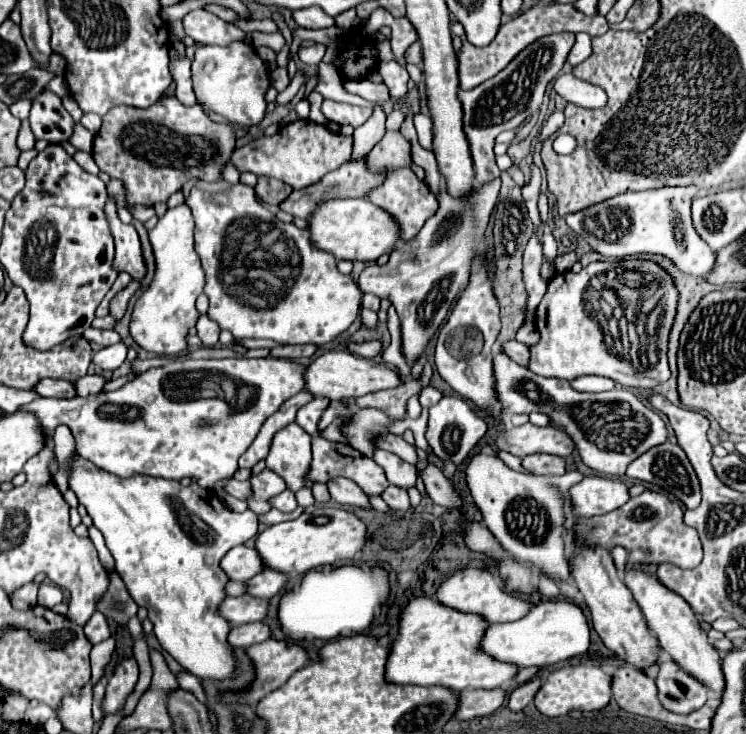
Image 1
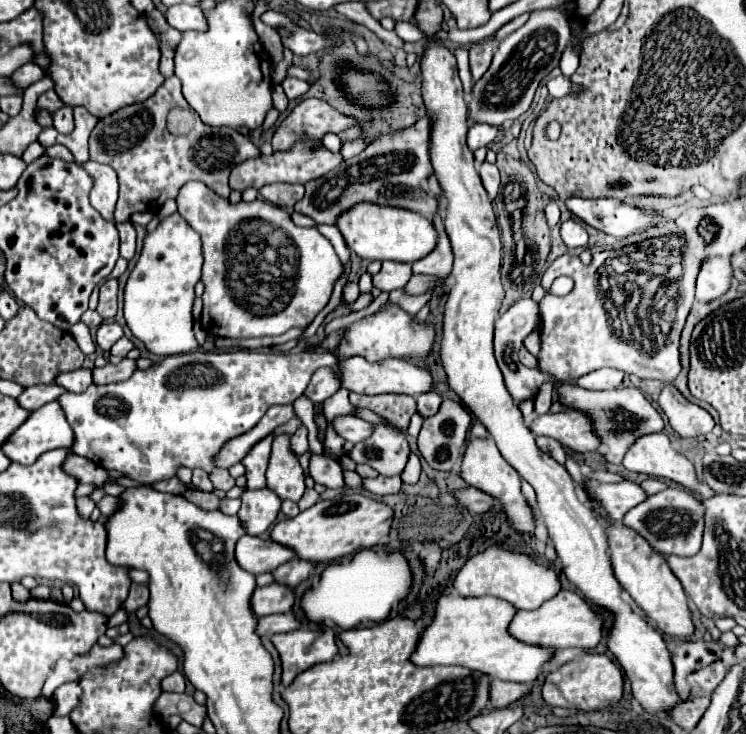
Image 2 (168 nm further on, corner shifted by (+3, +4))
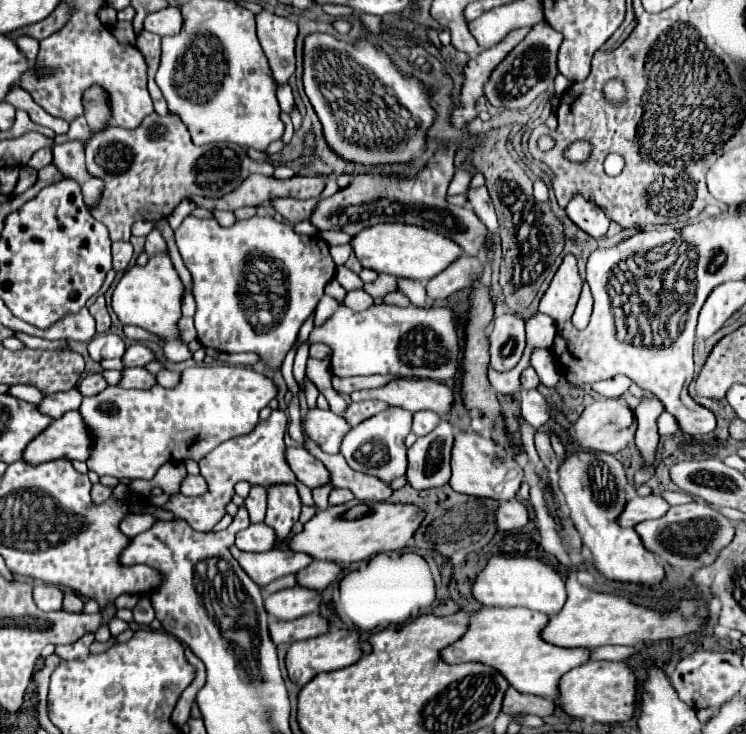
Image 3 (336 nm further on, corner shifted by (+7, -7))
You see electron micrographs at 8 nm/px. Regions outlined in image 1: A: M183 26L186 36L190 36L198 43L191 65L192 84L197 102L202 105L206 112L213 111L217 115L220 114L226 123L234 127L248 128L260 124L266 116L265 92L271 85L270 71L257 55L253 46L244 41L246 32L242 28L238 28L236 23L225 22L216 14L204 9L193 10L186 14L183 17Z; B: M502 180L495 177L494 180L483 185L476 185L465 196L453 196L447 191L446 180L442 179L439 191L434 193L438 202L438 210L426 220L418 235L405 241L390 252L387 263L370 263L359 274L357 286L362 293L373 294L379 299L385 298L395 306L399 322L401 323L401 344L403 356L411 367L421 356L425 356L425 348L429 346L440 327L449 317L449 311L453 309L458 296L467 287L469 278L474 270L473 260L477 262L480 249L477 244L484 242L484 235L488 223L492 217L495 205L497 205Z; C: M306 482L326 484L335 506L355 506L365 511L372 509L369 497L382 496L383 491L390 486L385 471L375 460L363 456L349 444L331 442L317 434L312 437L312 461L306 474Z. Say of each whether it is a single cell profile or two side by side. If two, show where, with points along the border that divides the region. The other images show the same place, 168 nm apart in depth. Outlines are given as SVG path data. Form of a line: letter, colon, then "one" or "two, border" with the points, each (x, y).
A: two, border (243, 41), (236, 40), (222, 45), (198, 45)
B: one
C: two, border (326, 484), (331, 478), (344, 476), (354, 481), (368, 497)

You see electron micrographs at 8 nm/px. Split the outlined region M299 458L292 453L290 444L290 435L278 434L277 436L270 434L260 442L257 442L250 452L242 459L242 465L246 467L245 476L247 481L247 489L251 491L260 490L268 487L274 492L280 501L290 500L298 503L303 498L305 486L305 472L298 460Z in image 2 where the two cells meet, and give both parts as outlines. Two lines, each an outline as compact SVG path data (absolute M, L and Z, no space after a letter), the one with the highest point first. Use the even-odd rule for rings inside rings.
M284 433L275 436L265 478L268 489L274 492L280 501L298 503L307 489L304 484L306 474L298 459L292 453L290 435Z
M270 434L263 440L260 440L242 459L241 464L246 467L245 476L248 490L255 491L267 487L265 472L267 472L274 438L275 435Z

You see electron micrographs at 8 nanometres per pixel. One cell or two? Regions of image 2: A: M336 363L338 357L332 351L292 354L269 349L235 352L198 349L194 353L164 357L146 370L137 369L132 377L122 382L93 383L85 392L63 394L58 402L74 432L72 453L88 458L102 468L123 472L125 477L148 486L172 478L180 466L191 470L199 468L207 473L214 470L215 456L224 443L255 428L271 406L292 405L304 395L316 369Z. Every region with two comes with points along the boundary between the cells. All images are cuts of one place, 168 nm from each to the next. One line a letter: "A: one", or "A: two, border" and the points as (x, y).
A: one

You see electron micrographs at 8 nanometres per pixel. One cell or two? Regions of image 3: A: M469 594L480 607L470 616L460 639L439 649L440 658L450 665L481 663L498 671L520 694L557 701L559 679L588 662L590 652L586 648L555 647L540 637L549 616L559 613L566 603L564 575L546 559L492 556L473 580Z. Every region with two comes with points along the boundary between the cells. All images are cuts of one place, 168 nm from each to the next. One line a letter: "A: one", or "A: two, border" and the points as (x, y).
A: two, border (480, 607), (482, 605), (489, 607), (524, 606), (532, 610), (538, 610), (548, 616)

